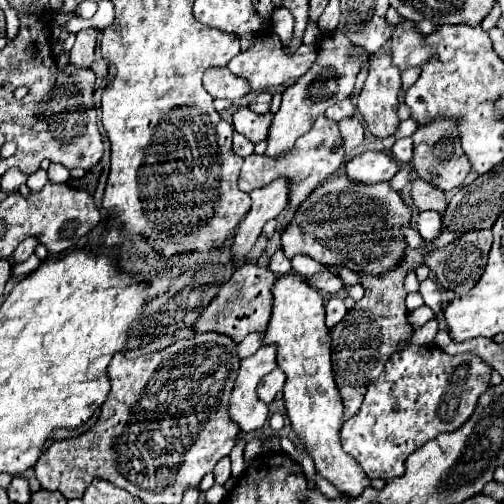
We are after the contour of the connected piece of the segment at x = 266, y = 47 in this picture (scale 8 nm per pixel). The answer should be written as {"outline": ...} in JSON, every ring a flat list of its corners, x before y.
{"outline":[[267,32,267,34,259,34,253,48,249,48,247,52,241,52,237,54,229,64,227,68,235,74,235,76,241,76,245,80,249,80,249,86,253,92,261,92,261,90,269,90,273,86,281,86,285,82,291,82,291,80,297,80,301,74,305,74,313,60,317,56,317,50,311,48,311,46,305,46,301,44,295,52,287,50,281,40,273,34,273,32]]}

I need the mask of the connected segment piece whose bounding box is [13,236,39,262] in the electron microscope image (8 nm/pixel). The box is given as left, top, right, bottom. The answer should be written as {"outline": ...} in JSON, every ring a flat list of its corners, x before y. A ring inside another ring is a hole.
{"outline":[[31,236,31,238,25,238,17,248,15,248,15,252,13,252,13,256,15,256,15,260,17,262,23,262,23,260,27,260,33,252,35,252,35,246,37,246,39,242,37,242,37,238,35,236]]}

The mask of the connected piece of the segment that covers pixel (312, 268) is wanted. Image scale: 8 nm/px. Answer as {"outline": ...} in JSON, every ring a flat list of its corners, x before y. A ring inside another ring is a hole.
{"outline":[[295,256,295,258,291,260,291,264,293,264,293,270,297,270,297,274,301,274,301,276,305,276,305,278,315,276,317,272,327,270,327,266,317,264,317,262,315,262,313,258,309,258,309,256]]}

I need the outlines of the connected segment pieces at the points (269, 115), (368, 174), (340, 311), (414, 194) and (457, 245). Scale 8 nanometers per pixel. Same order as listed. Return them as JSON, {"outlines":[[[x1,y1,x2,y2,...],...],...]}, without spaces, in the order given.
{"outlines":[[[239,108,233,114,233,126,239,134,243,134,247,140,251,140,253,144,261,142,267,138,269,134,269,126,273,122,273,112,265,112,265,114,255,114,249,108]],[[363,152,351,158,345,166,347,166,347,176,353,182,361,182,361,184,387,182,399,170,399,164,385,152]],[[331,296,327,302,325,302,325,308,327,308,327,326,333,328,347,312,343,300,339,296]],[[421,178,411,182,411,198,413,198,413,206,419,212,421,210,437,210,437,212,443,214,445,208,447,208,445,194,439,188,423,182]],[[491,230,467,232,467,234,463,234,461,238,453,240,451,244,447,244,445,248,431,252,431,256,427,258,425,264,435,272,437,280,441,282,443,288,447,288,447,290,463,296,463,294,467,294,467,292,477,284,477,280,481,278,481,272,485,270,485,264,487,264,487,256,489,256,491,244,493,244,493,232,491,232]]]}

